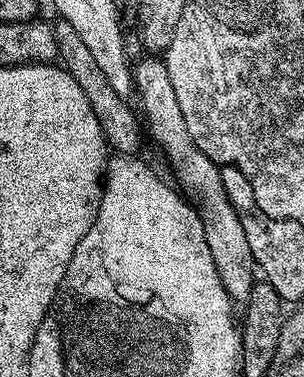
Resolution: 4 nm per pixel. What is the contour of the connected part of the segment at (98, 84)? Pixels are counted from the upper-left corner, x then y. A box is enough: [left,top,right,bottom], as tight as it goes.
[54,19,142,154]

